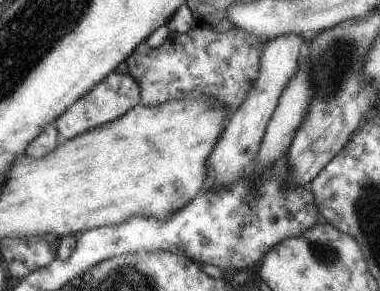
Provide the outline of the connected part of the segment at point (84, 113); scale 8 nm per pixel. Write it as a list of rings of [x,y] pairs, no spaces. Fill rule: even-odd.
[[[115,72],[107,74],[99,84],[93,86],[87,94],[79,96],[79,99],[75,100],[63,114],[59,114],[59,117],[55,118],[53,126],[56,129],[57,143],[63,144],[65,140],[71,140],[73,136],[77,136],[81,132],[119,118],[138,103],[139,86],[135,84],[135,80],[130,75]]]

